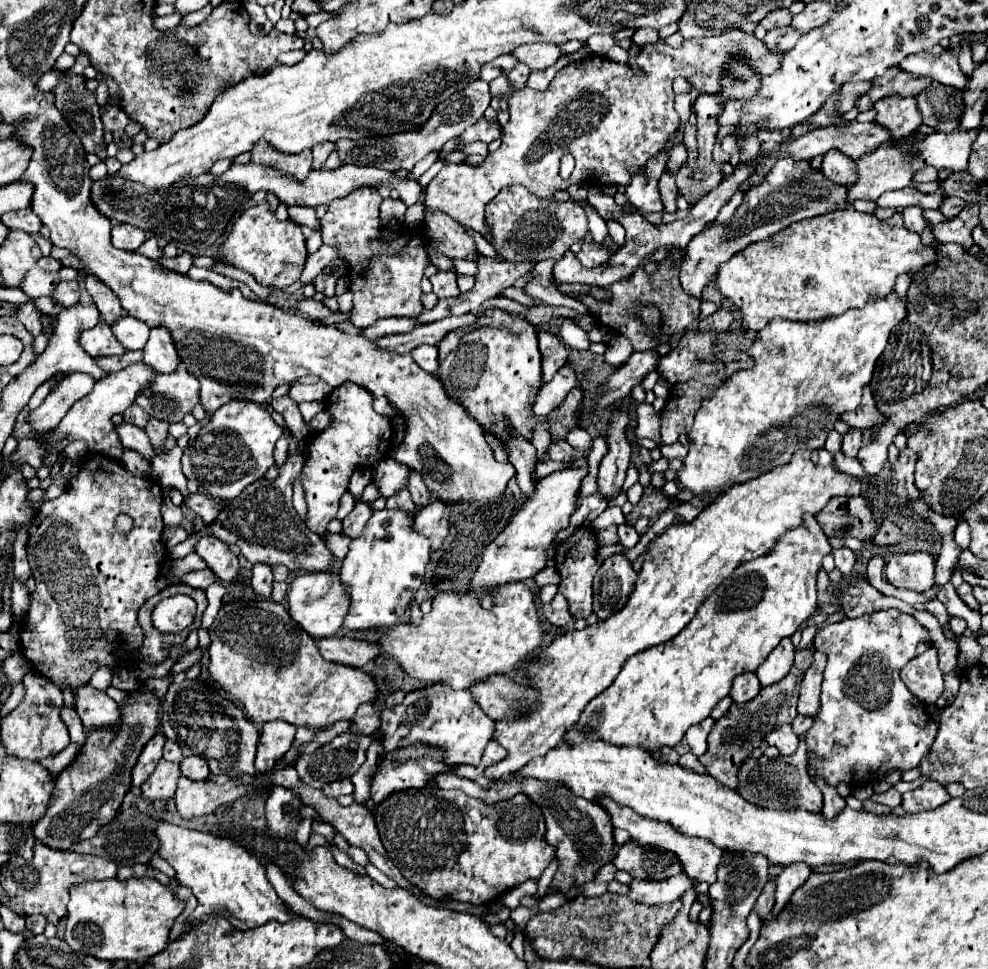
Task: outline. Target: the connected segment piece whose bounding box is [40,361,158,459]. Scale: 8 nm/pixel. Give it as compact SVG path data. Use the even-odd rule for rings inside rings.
M144 361L132 363L132 365L128 365L122 371L106 375L104 379L100 379L94 385L94 389L86 397L82 397L78 403L74 403L74 407L70 407L70 411L66 413L66 417L62 419L62 423L58 425L58 431L54 431L54 435L40 435L40 437L44 441L56 443L62 437L70 435L70 439L82 439L82 441L86 441L86 445L88 445L88 449L92 453L102 453L106 457L120 459L122 457L122 443L118 441L118 435L114 431L112 415L124 413L124 409L134 403L138 391L148 389L152 385L152 381L156 379L156 375L158 373L150 365L146 365Z

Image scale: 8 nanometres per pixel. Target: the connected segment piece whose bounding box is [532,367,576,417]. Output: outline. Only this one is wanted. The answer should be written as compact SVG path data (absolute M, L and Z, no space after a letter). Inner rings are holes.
M562 367L550 383L546 383L538 389L536 401L532 405L532 413L536 417L546 417L552 409L556 409L566 399L566 395L572 391L574 383L576 383L576 373L570 367Z

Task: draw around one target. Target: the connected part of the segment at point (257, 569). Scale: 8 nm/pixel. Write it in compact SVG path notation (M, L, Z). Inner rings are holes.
M254 565L250 587L258 597L270 599L270 593L272 593L272 569L266 567L266 565Z

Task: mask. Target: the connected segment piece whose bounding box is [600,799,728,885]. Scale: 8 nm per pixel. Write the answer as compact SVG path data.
M600 799L602 807L608 811L610 819L612 819L612 825L614 827L622 827L630 833L630 837L640 843L640 845L656 845L660 849L666 849L666 851L672 851L684 873L694 879L694 881L706 881L708 885L712 885L716 881L716 869L722 865L722 863L728 863L728 859L724 859L724 849L718 849L714 847L710 841L706 839L698 839L698 837L688 837L686 833L680 833L678 829L674 829L670 823L658 823L658 821L650 821L642 815L638 815L636 811L630 811L630 807L624 807L624 805L618 805L618 803L610 803L608 799Z

